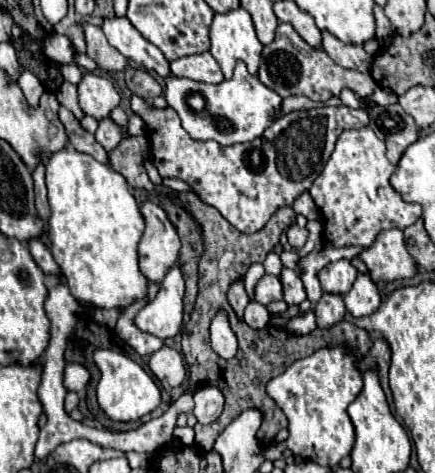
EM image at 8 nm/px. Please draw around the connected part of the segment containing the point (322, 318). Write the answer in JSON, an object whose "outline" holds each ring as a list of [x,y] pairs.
{"outline":[[[325,292],[319,300],[319,304],[315,306],[315,314],[317,314],[317,326],[319,328],[329,328],[329,326],[337,324],[345,316],[343,296]]]}

